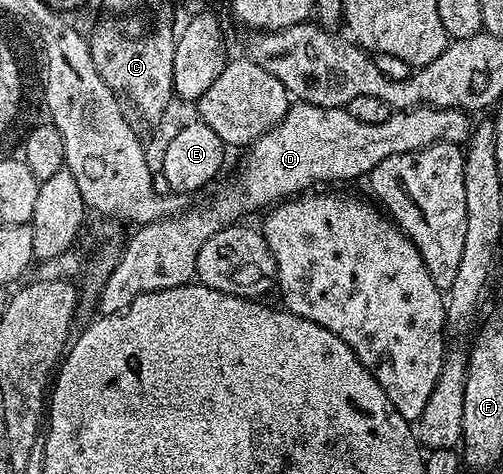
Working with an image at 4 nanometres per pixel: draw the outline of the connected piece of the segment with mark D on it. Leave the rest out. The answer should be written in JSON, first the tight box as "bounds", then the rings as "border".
{"bounds":[96,101,471,315],"border":[[[306,101],[290,104],[287,115],[283,115],[281,122],[248,146],[246,153],[249,154],[241,165],[241,173],[235,174],[233,181],[223,186],[210,199],[209,205],[197,205],[189,210],[186,208],[171,217],[164,217],[155,223],[147,223],[132,230],[133,234],[130,235],[125,250],[120,250],[117,262],[113,265],[109,278],[103,283],[101,294],[97,296],[96,312],[101,315],[122,313],[139,295],[167,291],[171,287],[190,284],[197,275],[197,256],[203,243],[207,243],[207,239],[211,239],[211,235],[215,235],[219,230],[238,224],[244,218],[241,217],[244,213],[251,213],[261,208],[264,210],[284,199],[304,194],[316,186],[313,185],[316,181],[353,181],[356,177],[368,178],[371,170],[391,155],[429,151],[440,146],[437,145],[440,141],[445,147],[457,147],[468,142],[471,132],[469,117],[468,112],[460,109],[418,107],[390,112],[389,117],[383,119],[383,123],[376,125],[359,123],[359,119],[354,119],[345,108],[319,107]]]}

